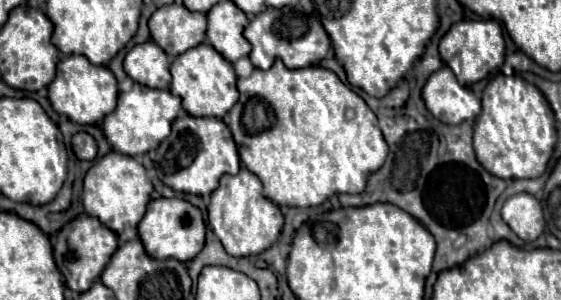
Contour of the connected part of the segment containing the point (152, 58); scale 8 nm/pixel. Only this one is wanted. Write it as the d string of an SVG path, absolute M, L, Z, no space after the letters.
M154 41L134 45L124 59L124 71L128 73L128 77L152 89L170 87L168 69L170 69L170 59Z

